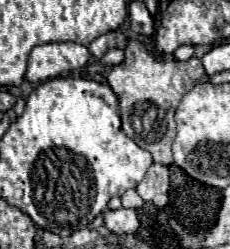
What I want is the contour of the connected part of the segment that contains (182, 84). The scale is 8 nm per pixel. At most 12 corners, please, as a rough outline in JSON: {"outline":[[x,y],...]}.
{"outline":[[127,51],[107,83],[123,131],[173,165],[173,115],[205,75],[197,57]]}

